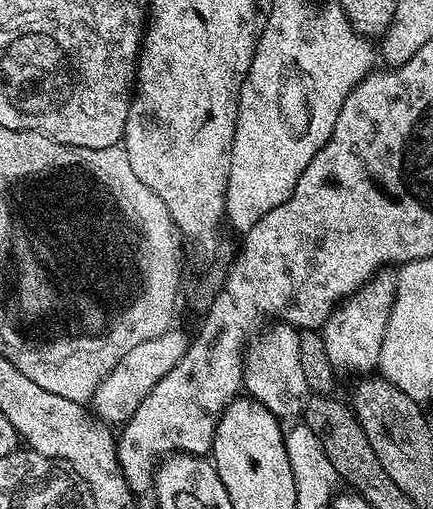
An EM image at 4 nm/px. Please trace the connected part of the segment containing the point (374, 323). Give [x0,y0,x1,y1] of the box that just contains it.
[319,267,397,374]

